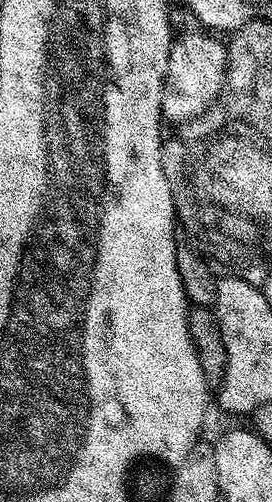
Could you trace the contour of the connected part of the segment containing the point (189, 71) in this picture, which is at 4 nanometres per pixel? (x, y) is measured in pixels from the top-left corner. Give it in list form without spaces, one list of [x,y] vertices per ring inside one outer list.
[[[208,31],[199,32],[188,33],[185,37],[177,36],[170,47],[160,108],[165,122],[179,123],[202,115],[202,111],[206,111],[225,88],[226,78],[230,72],[228,49],[220,42],[223,40],[219,36]]]

